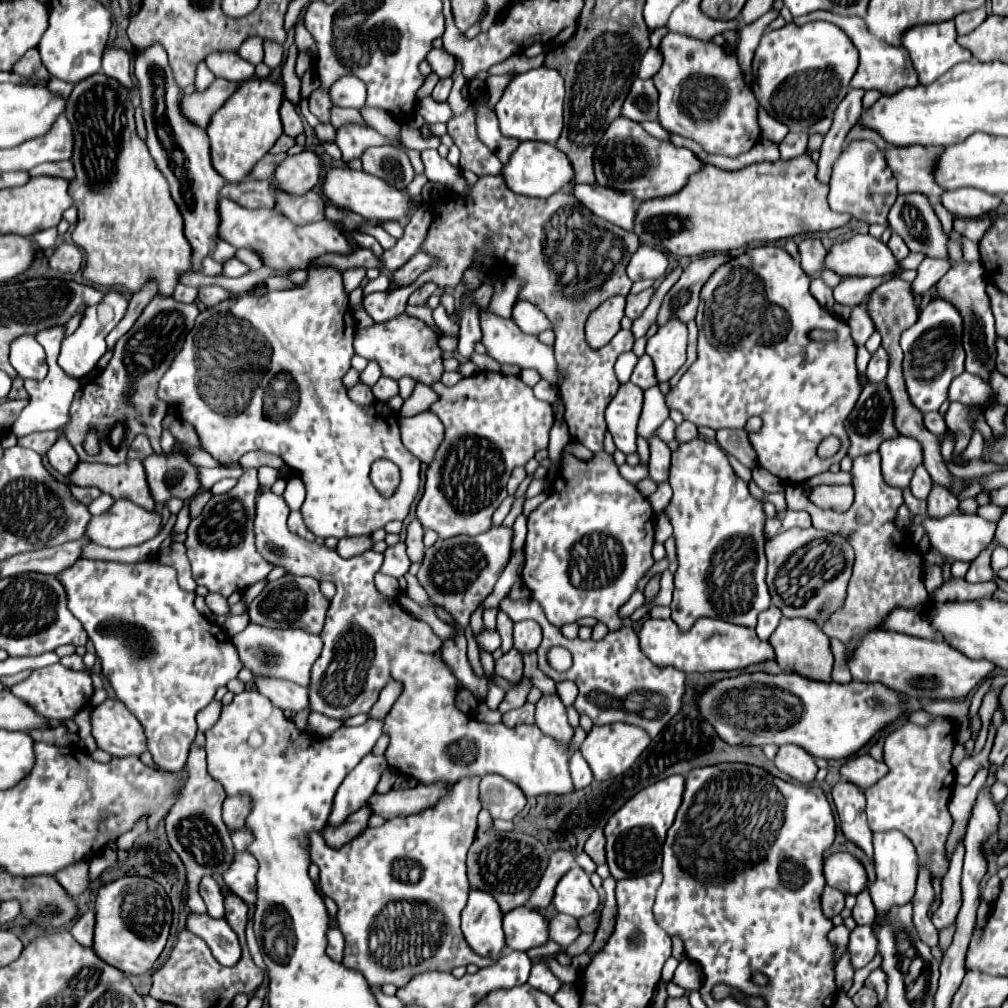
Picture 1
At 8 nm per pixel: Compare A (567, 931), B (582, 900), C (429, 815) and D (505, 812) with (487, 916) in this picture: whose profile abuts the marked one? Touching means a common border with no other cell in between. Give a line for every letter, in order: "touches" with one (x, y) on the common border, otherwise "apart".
A: apart
B: apart
C: touches (463, 933)
D: apart

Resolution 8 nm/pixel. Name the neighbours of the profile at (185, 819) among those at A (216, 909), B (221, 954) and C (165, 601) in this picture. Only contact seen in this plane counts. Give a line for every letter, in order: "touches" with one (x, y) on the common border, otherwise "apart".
A: touches (200, 894)
B: touches (197, 913)
C: touches (187, 755)

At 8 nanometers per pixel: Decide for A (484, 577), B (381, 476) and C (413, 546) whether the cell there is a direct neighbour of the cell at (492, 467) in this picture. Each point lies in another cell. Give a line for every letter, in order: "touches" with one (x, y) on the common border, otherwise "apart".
A: touches (466, 534)
B: apart
C: touches (420, 523)

